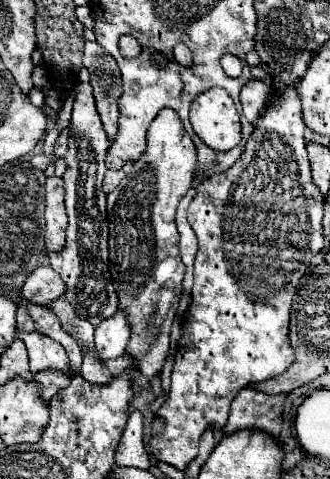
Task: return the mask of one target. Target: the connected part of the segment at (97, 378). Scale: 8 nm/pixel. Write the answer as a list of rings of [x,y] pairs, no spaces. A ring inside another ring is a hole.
[[[90,353],[84,355],[84,363],[82,363],[82,371],[80,375],[90,381],[90,383],[98,383],[98,385],[104,385],[110,381],[110,371],[96,359],[96,357],[90,357]]]

